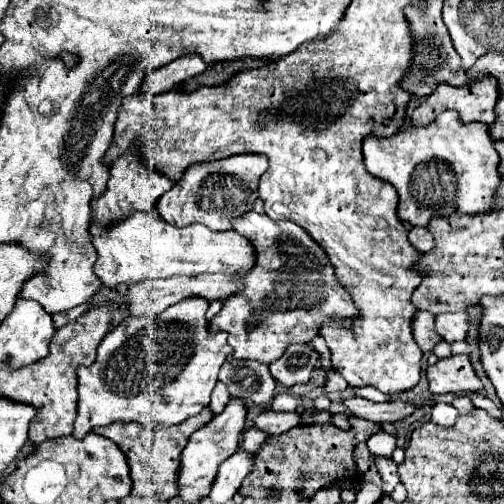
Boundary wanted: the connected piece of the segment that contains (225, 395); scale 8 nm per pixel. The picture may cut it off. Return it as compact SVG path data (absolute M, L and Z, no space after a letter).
M217 383L215 385L215 389L213 389L213 395L211 395L211 411L213 411L213 415L217 415L217 413L221 413L221 409L229 403L229 399L231 399L231 395L229 395L229 391L227 391L227 387L225 387L225 383Z

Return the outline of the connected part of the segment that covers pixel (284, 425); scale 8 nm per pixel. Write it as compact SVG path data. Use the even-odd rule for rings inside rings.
M265 409L255 419L255 427L267 435L281 435L297 425L299 425L299 415L295 411L293 413L275 413L271 409Z

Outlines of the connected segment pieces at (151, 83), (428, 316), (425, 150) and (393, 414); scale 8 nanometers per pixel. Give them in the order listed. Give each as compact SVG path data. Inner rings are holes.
M195 53L183 55L175 61L171 61L167 67L161 67L159 71L149 71L143 81L141 91L149 97L155 97L155 95L165 93L165 91L177 87L179 83L191 79L193 75L203 73L205 69L207 69L207 65L199 55L195 55Z
M419 311L413 319L413 335L423 351L433 351L433 347L441 341L433 323L435 323L435 315L427 311Z
M444 111L439 114L431 125L422 127L411 126L399 131L391 137L367 137L363 141L365 167L371 175L391 183L399 193L397 215L401 221L409 221L411 225L427 227L427 221L435 215L451 215L451 213L467 213L477 215L493 209L493 193L501 183L497 173L499 155L489 137L489 125L485 123L461 123L455 111Z
M349 397L343 401L351 415L363 417L373 423L397 423L409 415L413 415L415 405L407 401L389 401L389 403L373 403L361 397Z

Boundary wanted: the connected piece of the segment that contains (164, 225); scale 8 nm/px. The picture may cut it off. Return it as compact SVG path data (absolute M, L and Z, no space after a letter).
M133 213L131 217L111 225L109 229L101 229L97 223L91 223L93 247L97 249L95 273L103 285L115 287L119 283L137 283L141 279L165 279L173 275L201 275L201 273L241 273L245 275L255 265L255 249L251 243L235 231L211 231L199 223L189 227L175 227L163 219L153 219L147 213Z

